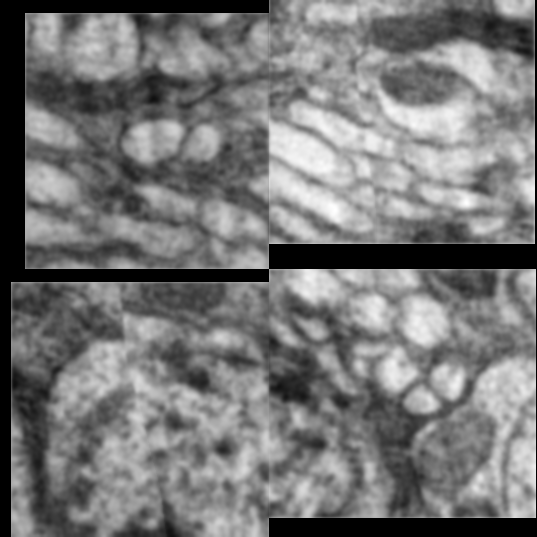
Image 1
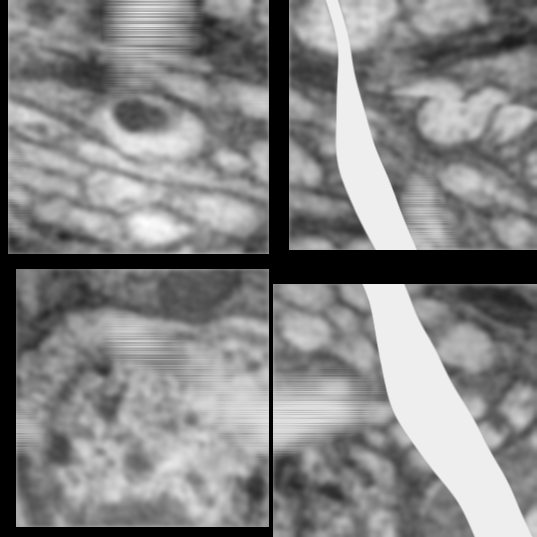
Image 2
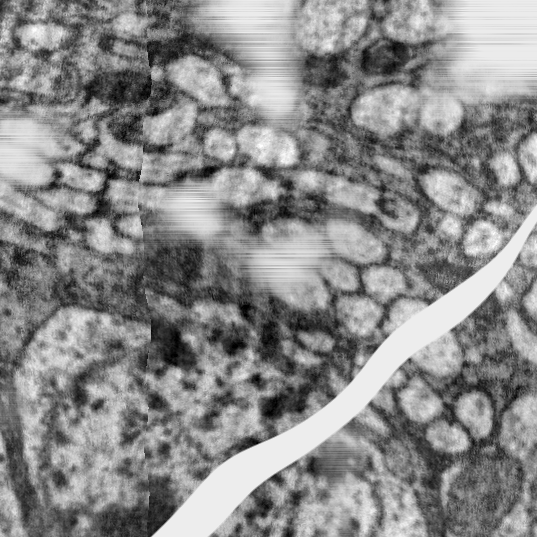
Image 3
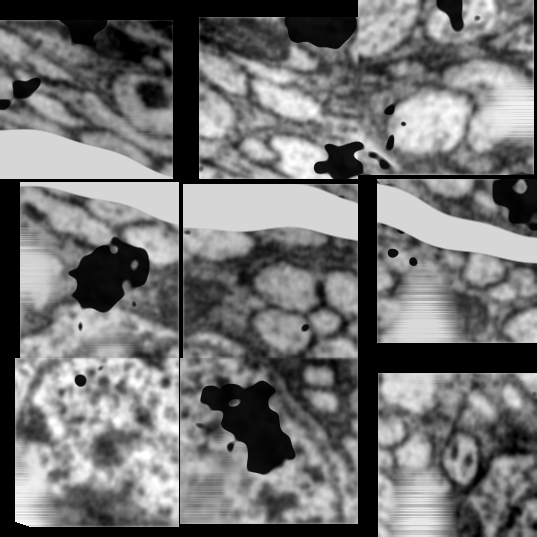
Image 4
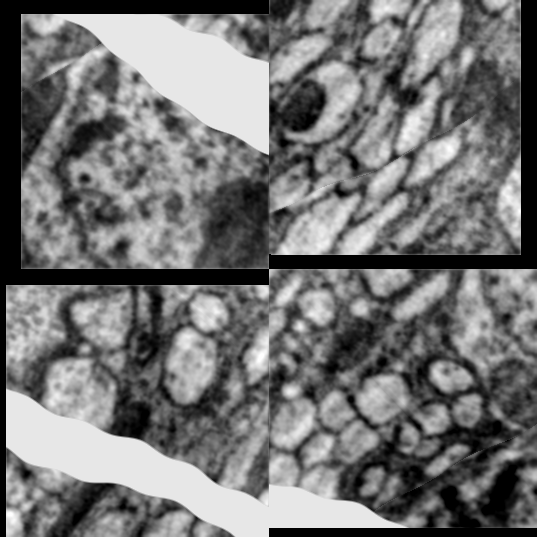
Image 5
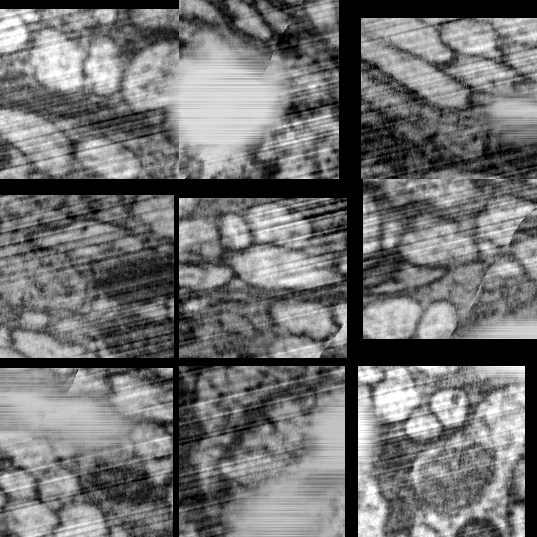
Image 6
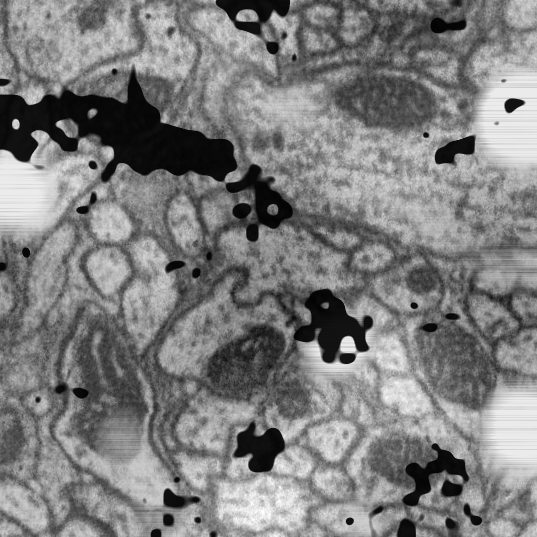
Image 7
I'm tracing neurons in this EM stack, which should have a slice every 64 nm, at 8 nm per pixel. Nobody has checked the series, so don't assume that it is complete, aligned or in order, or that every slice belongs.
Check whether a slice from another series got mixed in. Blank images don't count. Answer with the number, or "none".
7

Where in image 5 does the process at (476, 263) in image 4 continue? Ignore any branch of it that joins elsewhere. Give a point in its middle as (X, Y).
(314, 304)

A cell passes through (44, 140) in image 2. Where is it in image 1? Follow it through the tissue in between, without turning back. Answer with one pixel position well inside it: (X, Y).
(338, 130)

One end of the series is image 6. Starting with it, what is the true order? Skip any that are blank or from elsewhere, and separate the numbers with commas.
6, 1, 3, 5, 2, 4

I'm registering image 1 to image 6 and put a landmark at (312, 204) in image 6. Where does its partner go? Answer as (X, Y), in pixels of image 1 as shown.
(89, 166)

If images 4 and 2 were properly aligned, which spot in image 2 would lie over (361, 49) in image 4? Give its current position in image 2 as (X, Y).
(328, 43)

